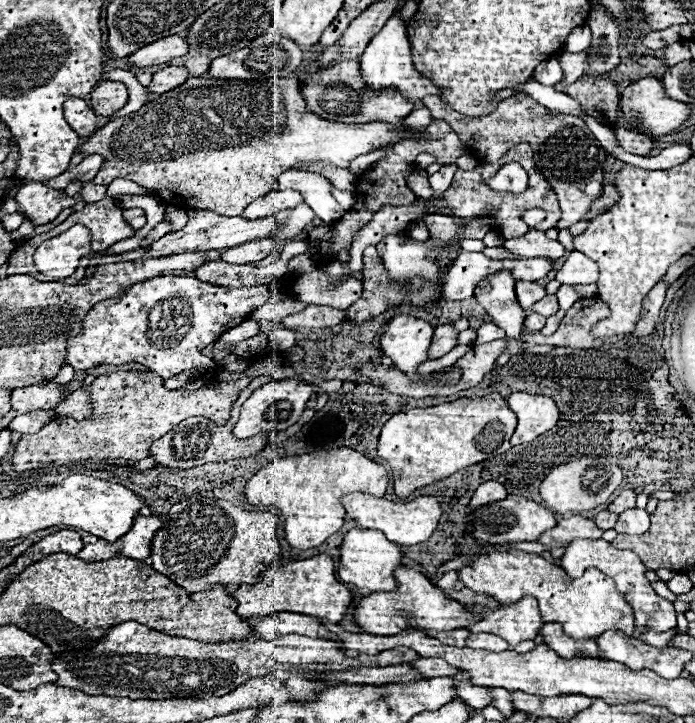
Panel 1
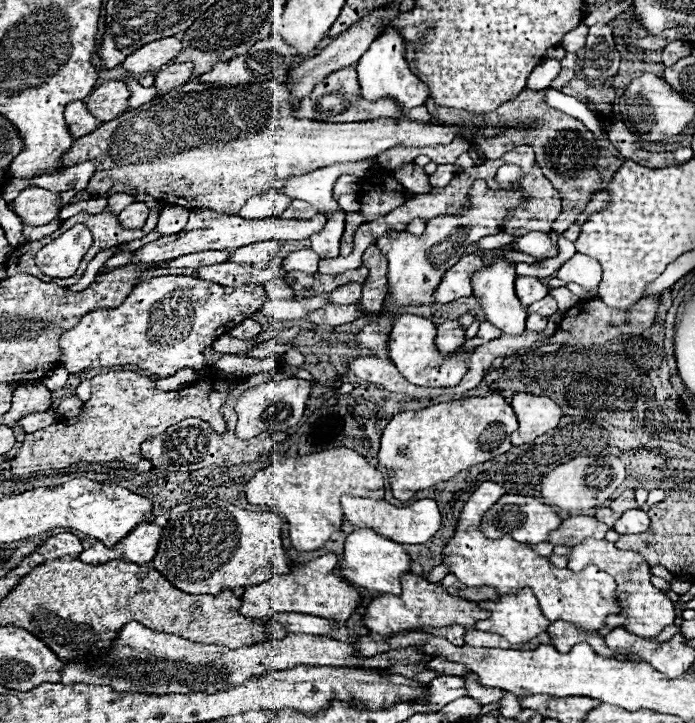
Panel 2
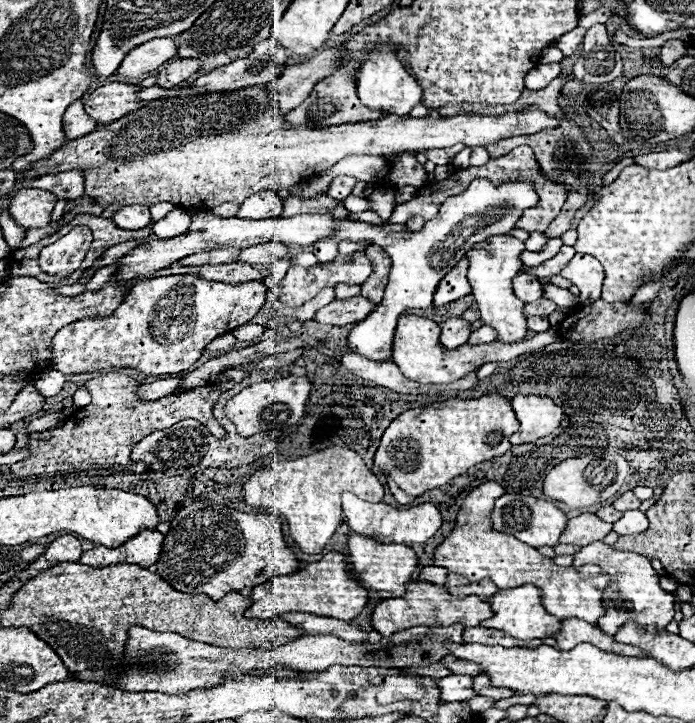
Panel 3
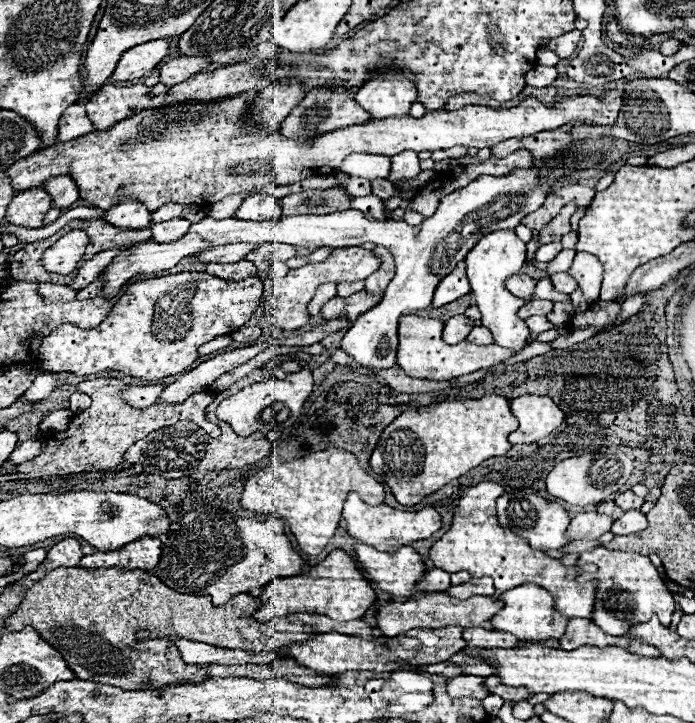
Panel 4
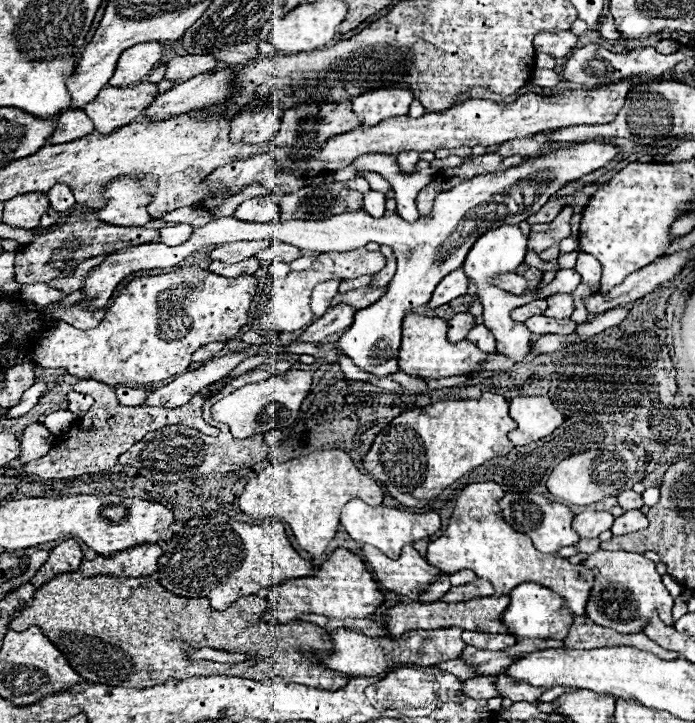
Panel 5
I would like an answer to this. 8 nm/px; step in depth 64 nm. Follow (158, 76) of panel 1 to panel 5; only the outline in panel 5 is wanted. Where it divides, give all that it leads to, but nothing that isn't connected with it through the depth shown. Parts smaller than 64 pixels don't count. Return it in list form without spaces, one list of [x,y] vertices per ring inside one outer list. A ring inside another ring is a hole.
[[[188,54],[188,56],[176,56],[168,62],[166,78],[174,80],[176,84],[186,82],[188,78],[194,78],[198,74],[210,74],[216,68],[216,58],[208,54]]]

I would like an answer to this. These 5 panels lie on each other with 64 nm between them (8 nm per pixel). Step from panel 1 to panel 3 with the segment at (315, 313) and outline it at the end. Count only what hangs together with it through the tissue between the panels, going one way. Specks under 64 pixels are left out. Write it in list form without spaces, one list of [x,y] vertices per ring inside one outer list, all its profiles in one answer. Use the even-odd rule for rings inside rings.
[[[354,296],[348,300],[332,300],[328,306],[324,306],[316,314],[316,322],[328,324],[328,326],[346,326],[360,322],[360,318],[366,318],[374,310],[374,304],[366,300],[364,296]]]

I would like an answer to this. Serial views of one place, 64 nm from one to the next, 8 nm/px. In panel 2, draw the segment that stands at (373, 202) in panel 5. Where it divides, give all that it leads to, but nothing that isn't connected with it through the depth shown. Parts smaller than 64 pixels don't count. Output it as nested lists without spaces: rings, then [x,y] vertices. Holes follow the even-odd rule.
[[[344,194],[338,198],[338,204],[346,210],[346,212],[358,212],[360,210],[360,198],[356,194]]]

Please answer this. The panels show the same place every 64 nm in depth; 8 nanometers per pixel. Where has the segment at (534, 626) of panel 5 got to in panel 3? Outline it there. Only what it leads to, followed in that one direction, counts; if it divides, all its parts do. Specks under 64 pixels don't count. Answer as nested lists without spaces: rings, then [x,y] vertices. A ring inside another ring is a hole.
[[[524,584],[524,586],[518,586],[518,588],[510,588],[510,590],[500,590],[488,602],[492,604],[496,614],[482,622],[484,628],[504,630],[506,634],[510,634],[512,638],[518,638],[518,640],[548,638],[548,636],[556,636],[556,630],[560,630],[562,620],[554,618],[552,614],[546,612],[546,608],[542,606],[542,592],[532,584]]]

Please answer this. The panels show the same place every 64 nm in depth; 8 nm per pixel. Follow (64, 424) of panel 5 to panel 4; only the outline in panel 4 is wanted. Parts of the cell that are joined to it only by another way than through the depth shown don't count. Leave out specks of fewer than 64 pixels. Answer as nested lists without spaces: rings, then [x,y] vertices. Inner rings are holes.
[[[56,410],[50,416],[46,416],[40,422],[38,428],[42,432],[60,432],[60,430],[66,430],[68,428],[68,422],[72,420],[72,416],[74,416],[74,412],[70,412],[70,410]]]

